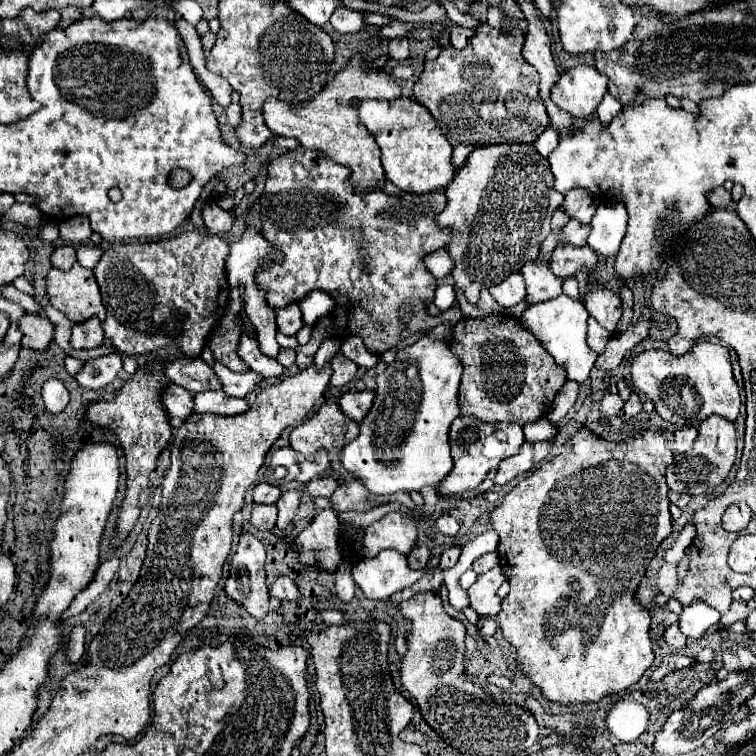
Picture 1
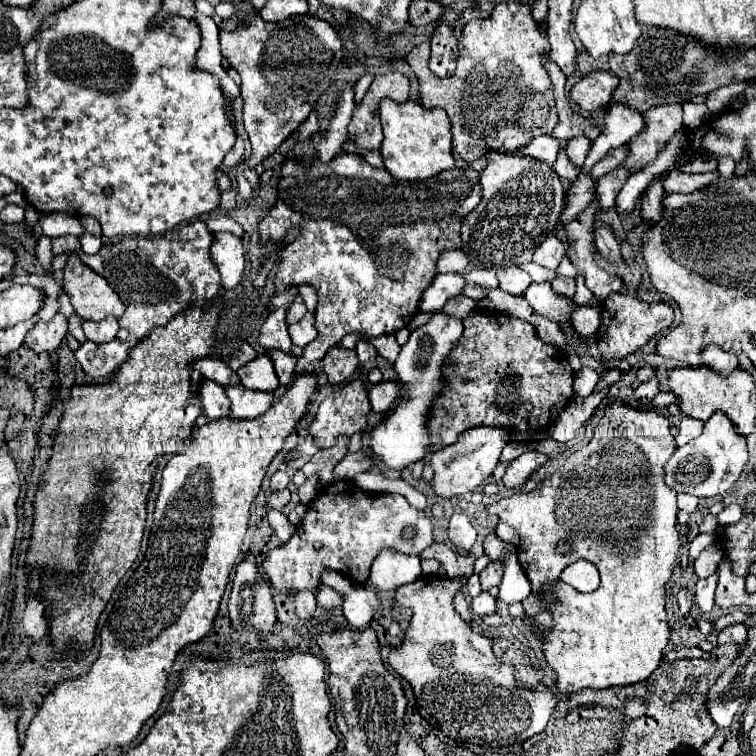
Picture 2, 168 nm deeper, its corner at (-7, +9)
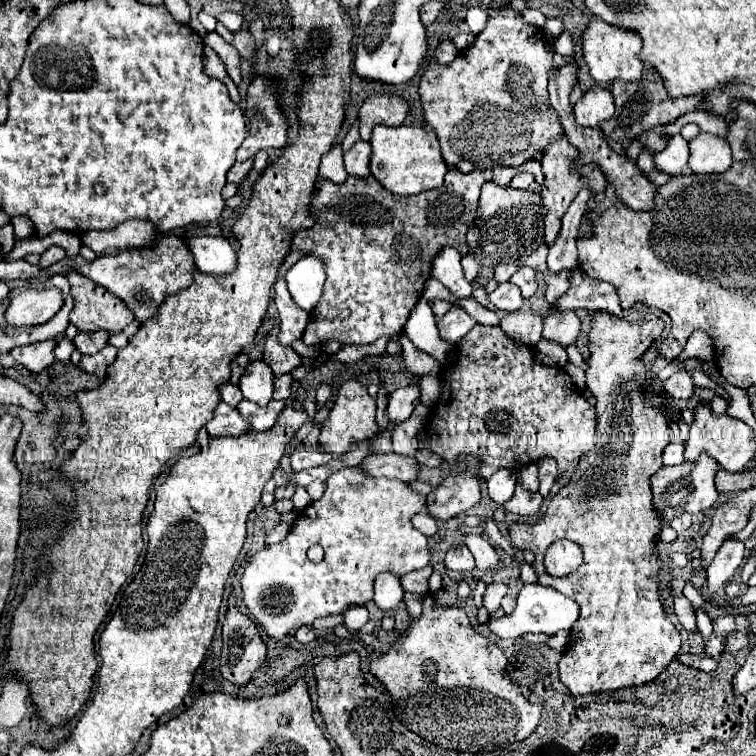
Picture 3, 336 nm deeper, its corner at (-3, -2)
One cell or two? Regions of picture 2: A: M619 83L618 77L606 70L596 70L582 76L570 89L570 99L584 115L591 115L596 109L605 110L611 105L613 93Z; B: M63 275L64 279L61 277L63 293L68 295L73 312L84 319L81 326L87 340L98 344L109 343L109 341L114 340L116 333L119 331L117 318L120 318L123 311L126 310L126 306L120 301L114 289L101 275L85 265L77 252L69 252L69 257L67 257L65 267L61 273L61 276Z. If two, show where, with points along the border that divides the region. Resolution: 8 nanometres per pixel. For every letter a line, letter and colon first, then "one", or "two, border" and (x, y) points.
A: one
B: two, border (116, 318), (108, 315), (101, 320), (84, 320)

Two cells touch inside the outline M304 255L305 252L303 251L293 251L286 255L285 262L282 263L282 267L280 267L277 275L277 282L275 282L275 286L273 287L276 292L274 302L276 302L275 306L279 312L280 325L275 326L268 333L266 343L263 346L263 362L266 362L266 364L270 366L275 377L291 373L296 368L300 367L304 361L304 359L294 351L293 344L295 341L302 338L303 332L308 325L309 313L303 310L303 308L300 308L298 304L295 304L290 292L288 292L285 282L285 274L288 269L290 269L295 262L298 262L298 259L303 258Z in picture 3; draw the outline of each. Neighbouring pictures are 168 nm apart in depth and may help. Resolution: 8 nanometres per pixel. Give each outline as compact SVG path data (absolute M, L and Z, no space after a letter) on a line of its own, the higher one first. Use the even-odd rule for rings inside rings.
M293 251L286 255L285 262L282 263L280 267L277 282L273 287L276 292L276 302L275 306L279 312L280 325L278 333L278 343L284 347L293 347L295 341L302 338L303 332L308 325L309 313L303 308L300 308L298 304L295 304L294 299L288 292L288 288L285 282L285 274L288 269L291 268L298 262L298 259L303 258L305 252L303 251Z
M279 327L269 331L263 346L263 362L270 366L275 377L291 373L302 365L304 359L294 351L293 347L284 347L278 343Z

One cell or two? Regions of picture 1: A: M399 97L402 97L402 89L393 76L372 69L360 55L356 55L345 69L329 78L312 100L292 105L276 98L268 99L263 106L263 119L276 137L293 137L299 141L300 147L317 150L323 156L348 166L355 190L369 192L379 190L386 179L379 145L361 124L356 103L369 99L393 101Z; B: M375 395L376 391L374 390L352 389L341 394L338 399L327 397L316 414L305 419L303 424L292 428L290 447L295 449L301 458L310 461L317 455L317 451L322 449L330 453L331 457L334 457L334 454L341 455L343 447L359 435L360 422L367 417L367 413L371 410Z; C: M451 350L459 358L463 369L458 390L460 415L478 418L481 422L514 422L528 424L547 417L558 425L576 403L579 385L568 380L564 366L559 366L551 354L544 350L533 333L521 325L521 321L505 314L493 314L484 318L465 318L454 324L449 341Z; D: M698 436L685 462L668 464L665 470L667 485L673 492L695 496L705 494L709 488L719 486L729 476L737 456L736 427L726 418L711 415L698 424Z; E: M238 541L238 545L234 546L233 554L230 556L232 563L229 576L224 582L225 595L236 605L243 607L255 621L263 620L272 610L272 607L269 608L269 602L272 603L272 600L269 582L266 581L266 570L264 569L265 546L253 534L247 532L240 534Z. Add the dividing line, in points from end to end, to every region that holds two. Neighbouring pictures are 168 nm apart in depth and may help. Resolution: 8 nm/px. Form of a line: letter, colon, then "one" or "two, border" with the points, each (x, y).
A: one
B: two, border (337, 399), (336, 402), (340, 409), (348, 417), (359, 423)
C: two, border (567, 379), (556, 393), (546, 412), (546, 416)
D: one
E: one

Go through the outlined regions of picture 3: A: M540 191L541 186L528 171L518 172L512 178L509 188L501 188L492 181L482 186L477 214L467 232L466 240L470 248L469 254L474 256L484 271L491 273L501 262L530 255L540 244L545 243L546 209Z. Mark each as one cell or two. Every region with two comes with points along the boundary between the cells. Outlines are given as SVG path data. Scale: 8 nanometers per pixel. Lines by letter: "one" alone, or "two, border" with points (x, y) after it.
A: two, border (510, 187), (530, 189), (538, 193)

